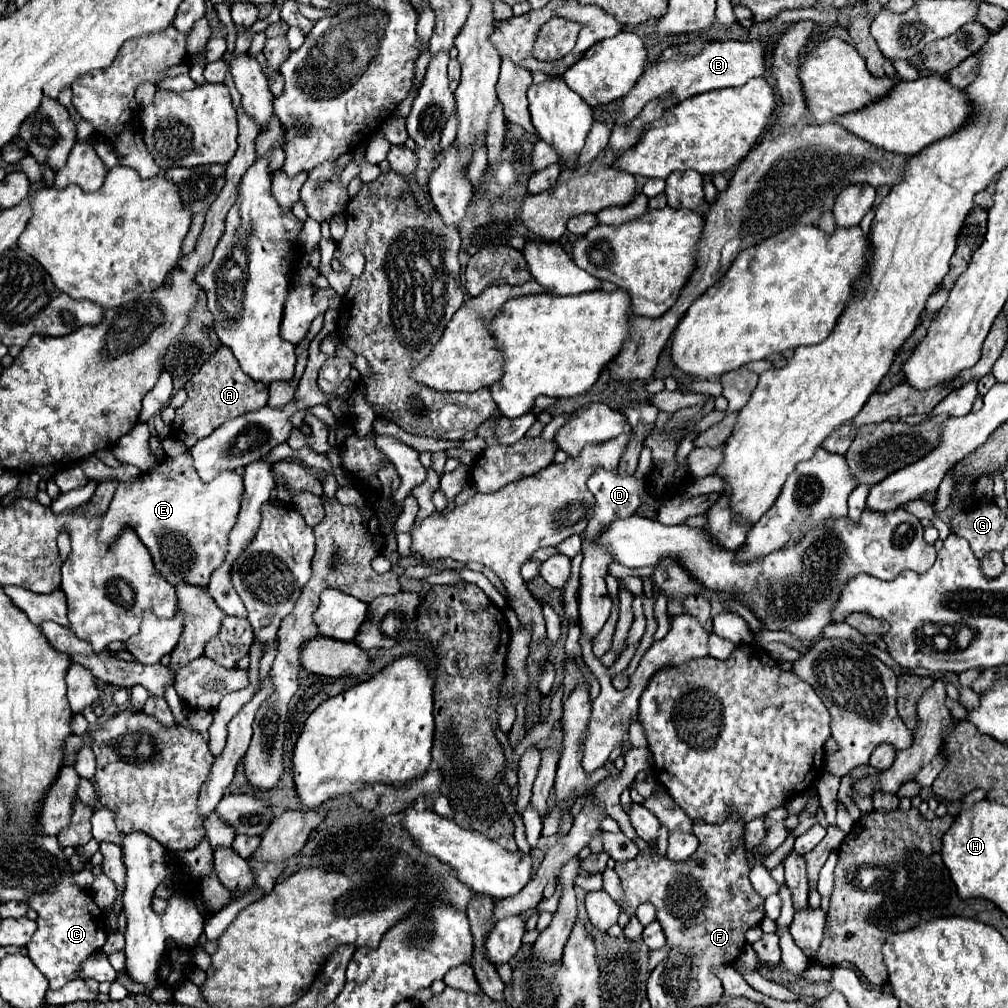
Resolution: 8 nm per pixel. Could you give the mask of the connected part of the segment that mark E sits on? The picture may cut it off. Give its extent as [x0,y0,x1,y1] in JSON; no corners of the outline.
[98,451,244,589]

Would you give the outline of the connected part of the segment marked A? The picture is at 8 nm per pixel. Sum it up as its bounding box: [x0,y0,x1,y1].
[172,345,268,449]

